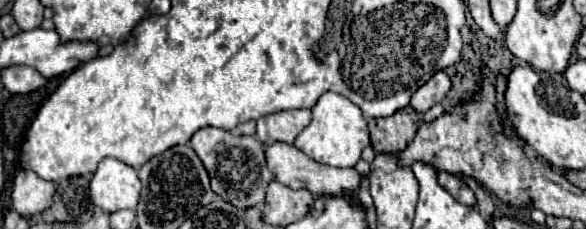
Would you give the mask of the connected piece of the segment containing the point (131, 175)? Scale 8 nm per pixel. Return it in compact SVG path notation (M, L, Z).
M111 157L99 163L99 169L95 171L89 185L93 203L107 213L115 213L119 209L135 209L139 203L139 193L141 181L137 171Z

